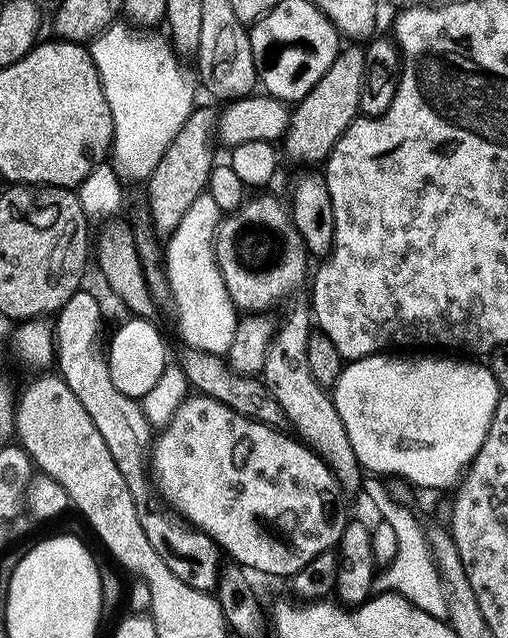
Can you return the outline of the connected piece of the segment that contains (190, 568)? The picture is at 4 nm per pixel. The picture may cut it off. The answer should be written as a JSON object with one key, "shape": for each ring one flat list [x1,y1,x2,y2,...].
{"shape":[[87,290,75,292,62,305,60,311,54,316,54,335,56,337,54,364,55,367,60,367,57,368,58,374,66,382,66,386,74,390,74,398,78,398,78,402,82,402,82,406,86,409,86,414,90,414,90,422,98,426,98,434,102,434,102,442,106,442,106,447,110,450,110,458,114,458,122,478,126,478,126,490,130,490,130,498,134,498,134,510,138,510,138,522,142,522,142,531,150,541,150,546,154,546,154,550,162,554,166,566,170,566,170,570,174,570,174,574,178,574,178,578,182,578,186,586,194,586,194,590,212,592,216,583,220,581,222,567,220,547,206,533,192,527,187,520,173,512,154,487,154,481,150,475,150,449,154,443,154,427,141,408,141,401,137,397,127,396,114,386,105,349,103,347,100,349,100,304,96,301,94,293]]}

